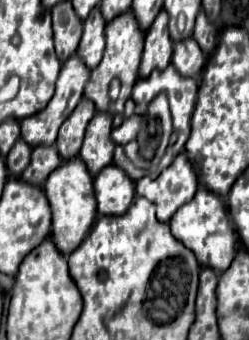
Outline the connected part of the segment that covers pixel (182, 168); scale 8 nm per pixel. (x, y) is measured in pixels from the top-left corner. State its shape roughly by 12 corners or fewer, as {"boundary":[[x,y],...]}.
{"boundary":[[181,152],[155,180],[135,182],[157,206],[159,222],[197,192],[197,174]]}

